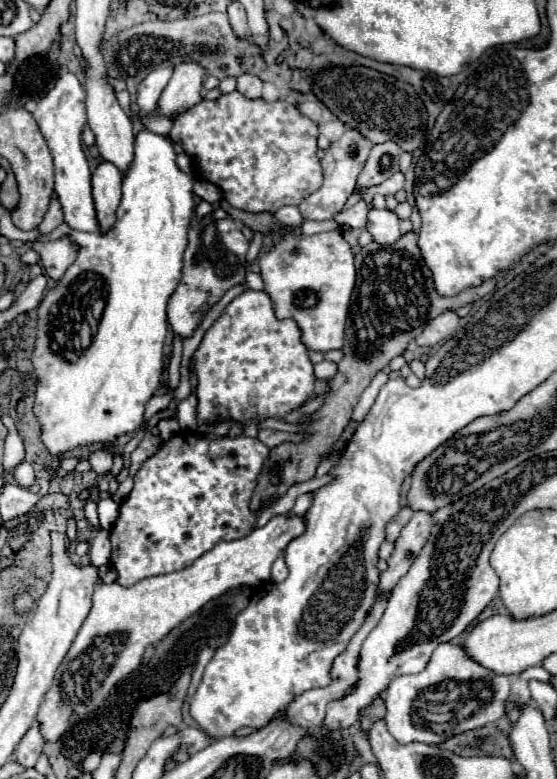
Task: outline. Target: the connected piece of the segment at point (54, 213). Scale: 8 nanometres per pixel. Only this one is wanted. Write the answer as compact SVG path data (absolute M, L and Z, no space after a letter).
M57 193L51 195L51 205L49 205L49 211L45 215L45 219L41 221L39 225L39 231L41 233L51 233L55 227L59 227L63 223L63 211L61 211L61 203L59 203L59 197Z

